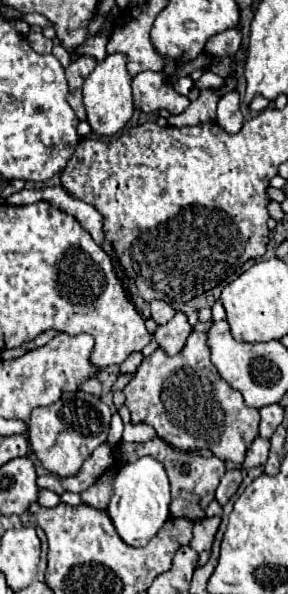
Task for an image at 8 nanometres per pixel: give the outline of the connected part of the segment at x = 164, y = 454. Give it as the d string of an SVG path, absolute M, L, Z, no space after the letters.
M154 437L146 443L120 443L118 445L120 453L122 453L122 463L130 463L136 461L144 455L152 455L156 457L164 467L166 473L170 477L170 487L172 487L172 503L170 503L170 515L172 517L186 517L190 521L198 521L206 509L206 505L214 499L214 491L220 483L220 477L224 475L224 461L210 455L194 455L194 453L182 453L182 451L174 451L164 439Z

